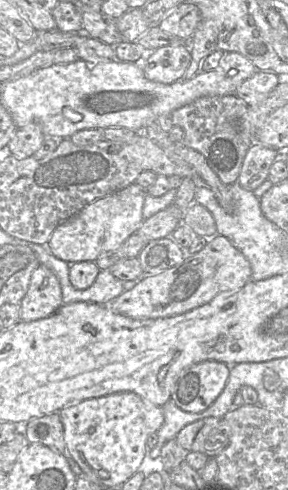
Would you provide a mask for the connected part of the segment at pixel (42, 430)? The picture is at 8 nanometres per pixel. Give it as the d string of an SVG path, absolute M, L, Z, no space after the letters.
M59 412L30 419L26 423L24 435L30 444L42 444L62 455L66 453L64 428Z

